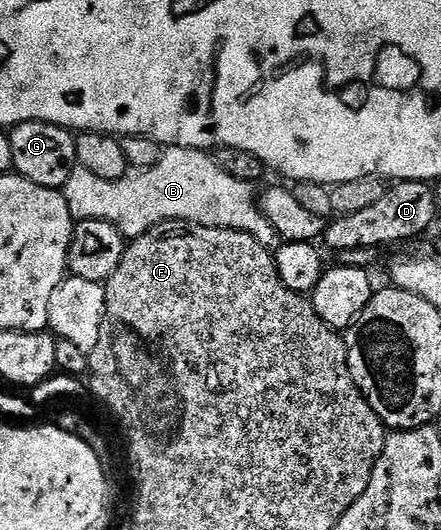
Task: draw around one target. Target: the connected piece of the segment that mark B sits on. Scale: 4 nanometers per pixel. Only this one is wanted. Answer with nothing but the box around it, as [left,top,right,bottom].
[61,146,279,248]

